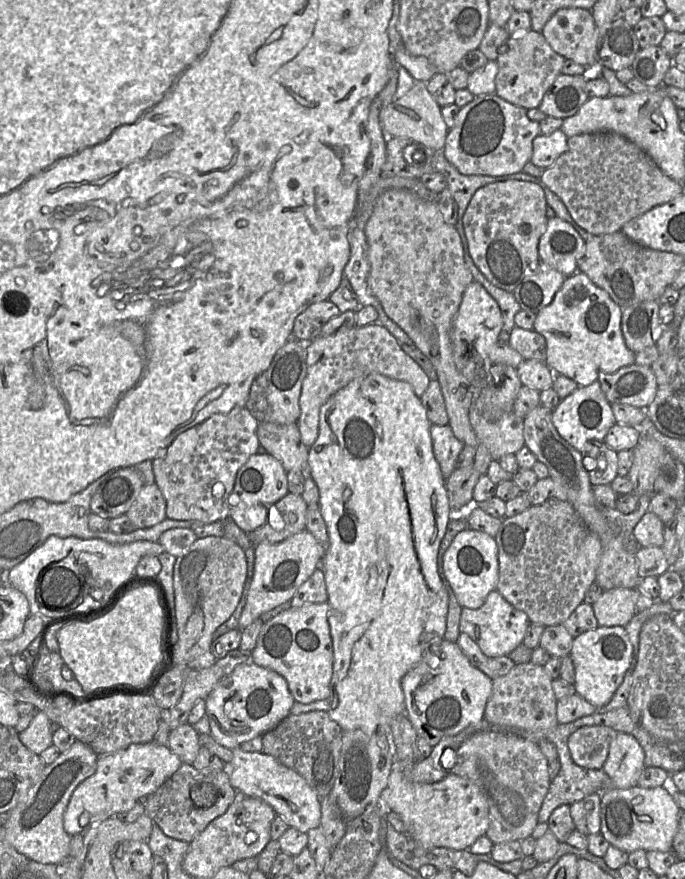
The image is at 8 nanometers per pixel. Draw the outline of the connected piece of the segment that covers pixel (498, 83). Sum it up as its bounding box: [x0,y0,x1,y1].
[495,30,565,110]

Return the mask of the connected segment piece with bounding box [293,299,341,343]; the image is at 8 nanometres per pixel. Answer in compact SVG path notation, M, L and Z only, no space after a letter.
M329 299L316 302L296 317L293 337L304 343L311 342L320 336L324 324L339 314L339 308Z

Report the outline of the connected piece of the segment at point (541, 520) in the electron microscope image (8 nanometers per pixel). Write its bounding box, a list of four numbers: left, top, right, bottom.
[495,499,602,627]

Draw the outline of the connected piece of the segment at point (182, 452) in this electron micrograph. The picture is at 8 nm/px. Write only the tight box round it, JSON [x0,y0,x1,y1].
[152,407,260,523]

